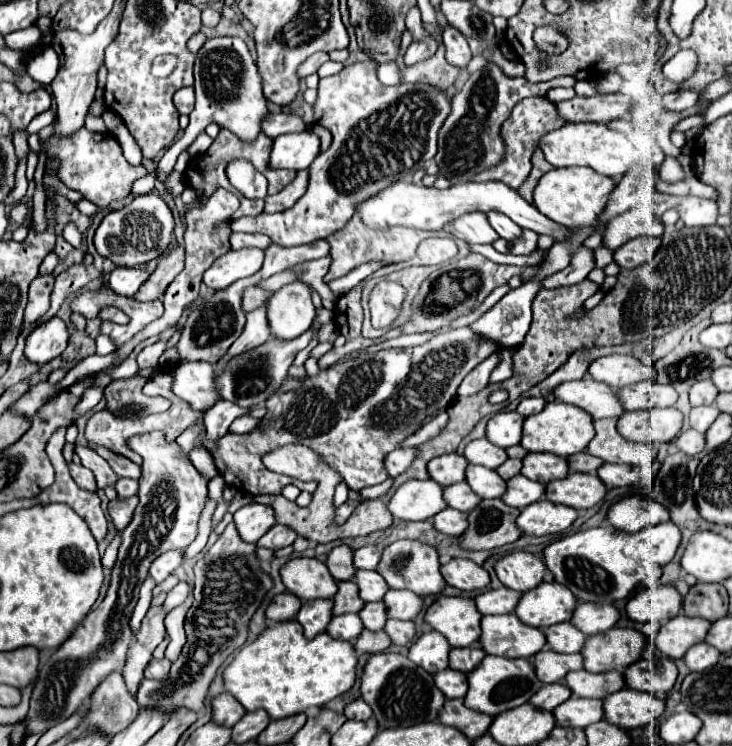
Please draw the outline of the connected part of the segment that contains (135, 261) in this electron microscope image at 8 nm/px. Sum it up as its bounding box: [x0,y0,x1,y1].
[94,194,174,268]

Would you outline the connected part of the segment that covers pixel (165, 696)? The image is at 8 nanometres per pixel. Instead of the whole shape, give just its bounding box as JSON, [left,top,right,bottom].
[138,524,274,714]

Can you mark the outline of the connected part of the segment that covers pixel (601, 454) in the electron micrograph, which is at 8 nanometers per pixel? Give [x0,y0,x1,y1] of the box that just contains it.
[586,418,656,486]

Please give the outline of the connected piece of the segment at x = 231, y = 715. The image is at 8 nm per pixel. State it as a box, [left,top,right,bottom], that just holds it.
[212,692,246,728]

